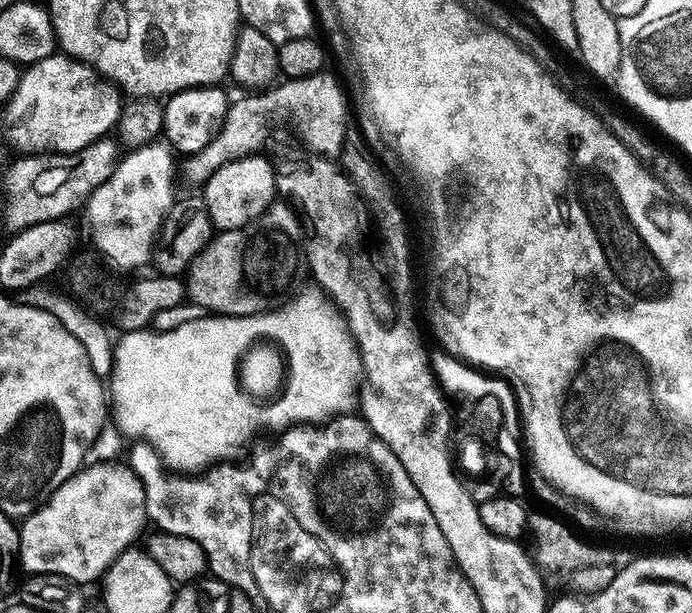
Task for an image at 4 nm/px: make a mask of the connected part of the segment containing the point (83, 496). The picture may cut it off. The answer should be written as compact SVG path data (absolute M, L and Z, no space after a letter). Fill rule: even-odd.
M92 462L92 465L89 463L81 467L39 510L23 517L18 528L18 556L28 563L29 573L62 574L73 582L99 581L109 566L137 543L136 539L144 528L144 519L149 519L150 516L149 497L145 495L144 483L136 476L136 471L127 463L118 463L120 462Z

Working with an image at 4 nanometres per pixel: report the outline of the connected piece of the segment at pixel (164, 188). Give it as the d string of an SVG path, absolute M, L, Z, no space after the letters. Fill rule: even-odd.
M164 142L129 151L108 181L98 186L87 201L86 209L96 219L96 244L101 254L109 256L120 268L140 268L152 259L156 234L174 203L171 155L169 145Z

